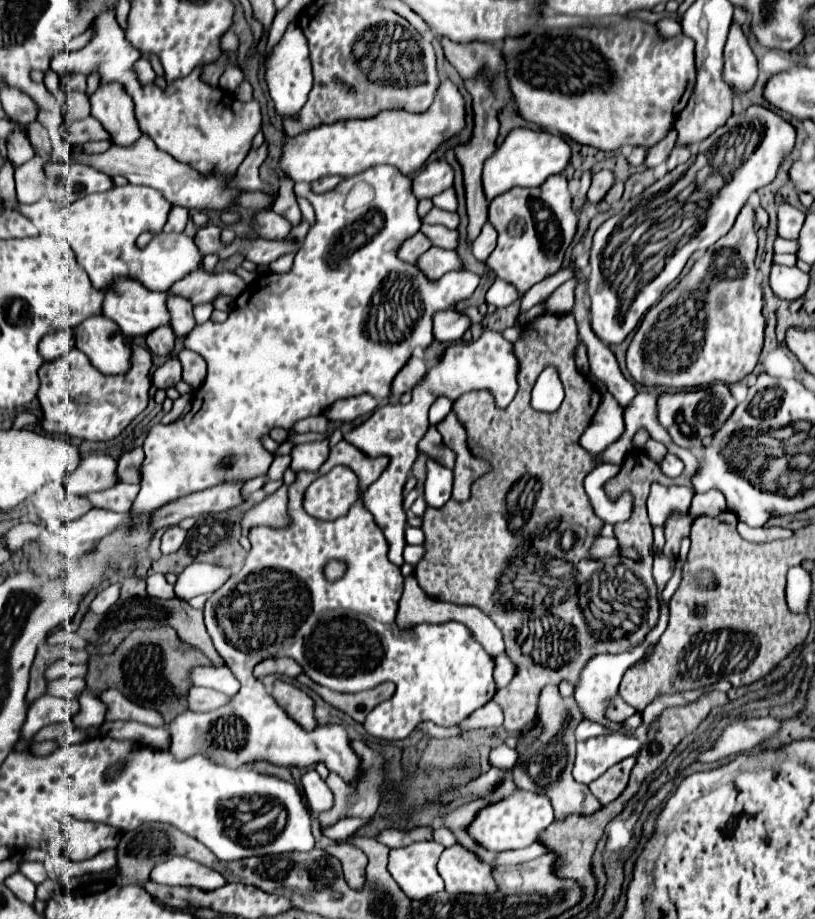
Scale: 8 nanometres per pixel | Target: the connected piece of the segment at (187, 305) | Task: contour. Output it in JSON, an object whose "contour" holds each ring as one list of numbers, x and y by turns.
{"contour":[[168,292,168,314,170,314,170,326,176,332,176,336,184,338,196,322,192,320,192,302,184,296]]}

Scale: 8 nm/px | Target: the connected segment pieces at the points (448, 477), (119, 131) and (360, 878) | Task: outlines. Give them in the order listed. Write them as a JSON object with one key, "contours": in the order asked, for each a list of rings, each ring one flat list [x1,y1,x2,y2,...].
{"contours":[[[428,460,428,478,424,484,426,504,432,508,442,508,450,500,450,492,452,492,452,472,446,466]],[[118,82,98,84,90,96,92,116,112,134,112,142,128,146,140,136,140,128,134,116,134,102]],[[332,842,328,848,326,848,328,854,336,856,340,862,342,862,342,868,344,868,344,878,348,882,350,888,362,888,364,882,366,882,366,876,364,876,364,868,366,868,366,854,350,844,338,844,338,842]]]}

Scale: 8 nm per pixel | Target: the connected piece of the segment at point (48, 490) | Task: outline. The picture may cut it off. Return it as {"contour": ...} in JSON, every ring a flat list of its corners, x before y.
{"contour":[[48,484,48,486,44,486,32,498,32,504,34,504,34,512,42,520,56,518,56,520,64,520,64,522,76,520,76,518,80,518,82,514,86,514,92,508,92,504,88,500,70,496,64,490,64,486,60,486,60,484]]}

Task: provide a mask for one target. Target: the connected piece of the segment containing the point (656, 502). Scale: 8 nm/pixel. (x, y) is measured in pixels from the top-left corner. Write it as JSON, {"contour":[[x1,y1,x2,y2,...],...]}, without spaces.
{"contour":[[654,484,648,496,648,518,652,526,664,528,672,512,690,510,690,492,684,486,660,486]]}

